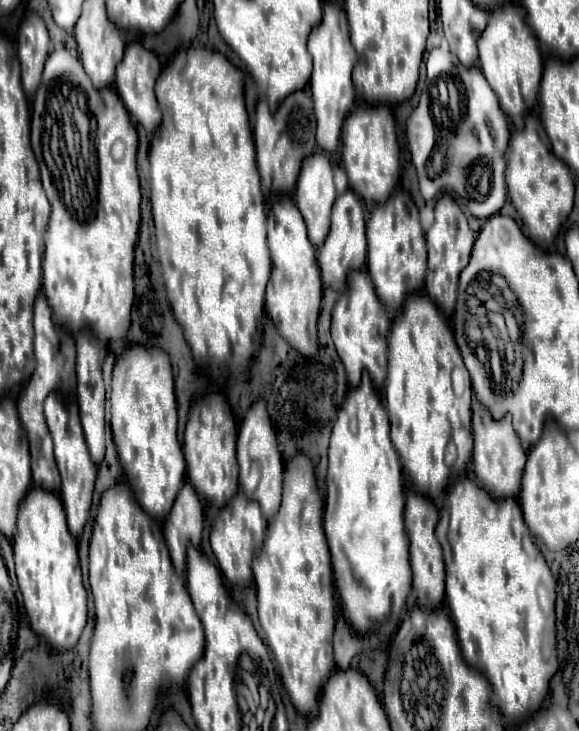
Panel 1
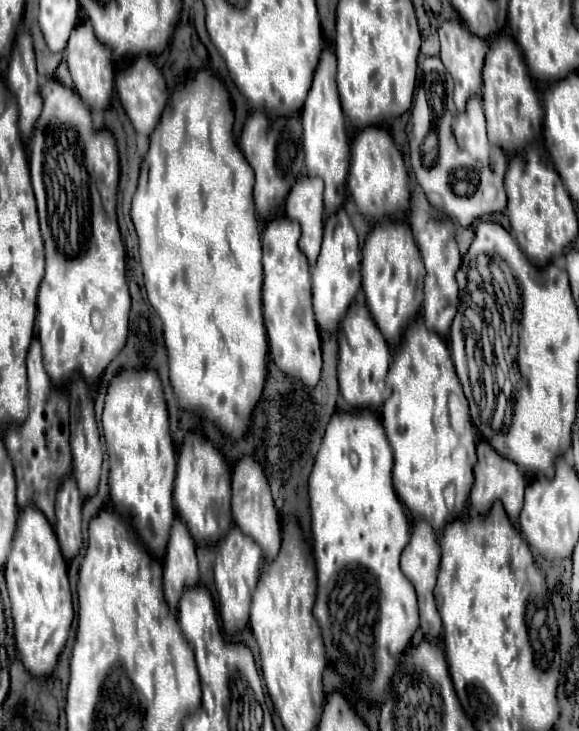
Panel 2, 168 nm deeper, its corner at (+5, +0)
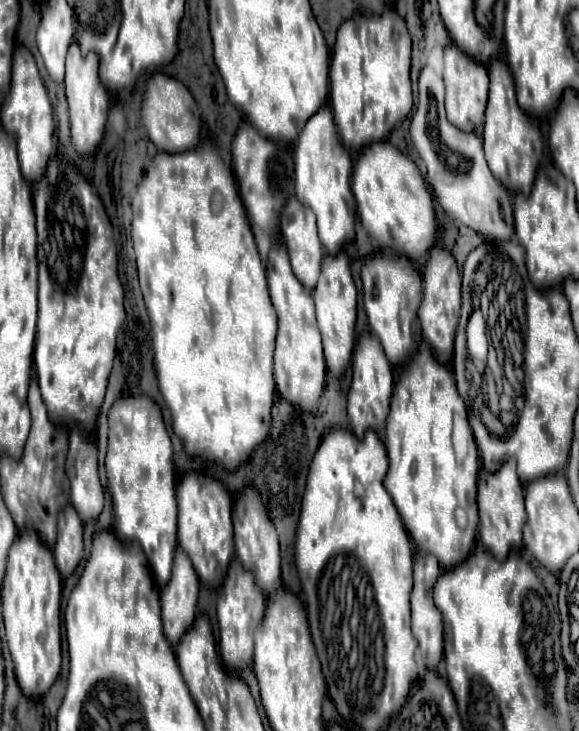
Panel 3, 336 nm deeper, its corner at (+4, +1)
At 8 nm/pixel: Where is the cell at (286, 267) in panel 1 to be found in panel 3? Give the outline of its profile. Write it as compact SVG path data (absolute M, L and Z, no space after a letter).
M277 242L269 250L267 260L267 284L271 294L271 304L279 316L279 332L275 342L275 384L277 392L291 404L301 406L307 412L317 412L319 396L325 386L325 358L321 336L317 328L313 296L311 292L293 276L289 266L289 254L285 242Z

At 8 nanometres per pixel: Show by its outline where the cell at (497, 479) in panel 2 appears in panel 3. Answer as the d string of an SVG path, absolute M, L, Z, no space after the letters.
M507 460L497 472L479 472L477 486L477 504L479 504L479 534L483 546L497 556L497 560L505 560L511 550L519 550L523 544L523 524L525 524L525 504L523 504L523 486L517 480L517 462Z

